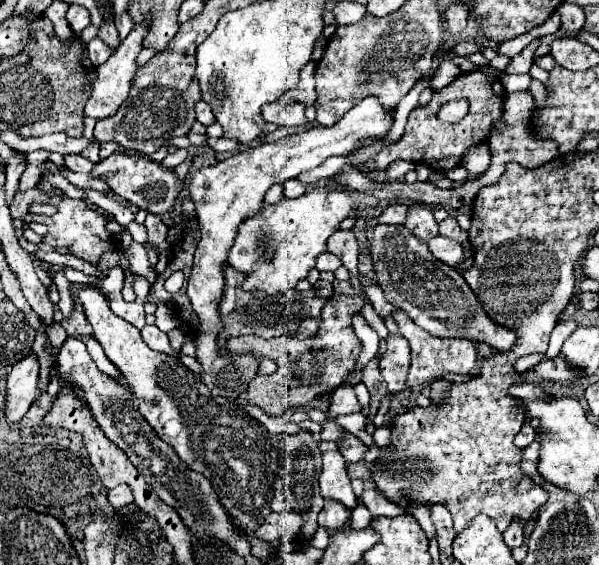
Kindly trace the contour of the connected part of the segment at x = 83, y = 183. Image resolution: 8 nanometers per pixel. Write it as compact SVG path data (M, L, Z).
M58 167L58 169L70 183L81 189L94 189L104 194L111 192L110 187L104 181L91 174L75 173L66 167Z

